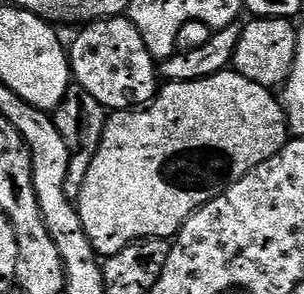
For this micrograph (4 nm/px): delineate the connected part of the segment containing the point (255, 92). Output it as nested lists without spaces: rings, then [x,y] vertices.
[[[233,70],[217,72],[208,78],[200,78],[192,82],[163,83],[149,106],[137,110],[115,111],[105,121],[104,127],[106,129],[102,132],[102,141],[99,142],[98,149],[93,149],[90,165],[76,201],[84,234],[88,234],[88,242],[92,242],[94,251],[102,258],[116,255],[137,240],[170,240],[177,236],[191,214],[216,197],[223,196],[236,181],[248,175],[253,168],[268,162],[268,158],[275,156],[286,145],[288,139],[288,121],[281,99],[271,89],[260,86]]]

